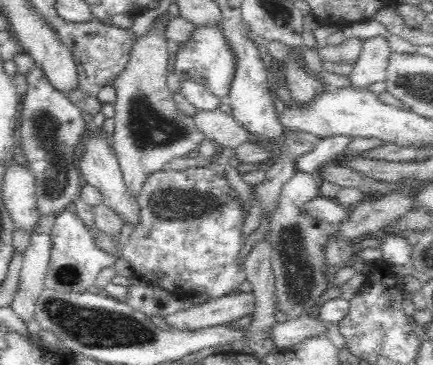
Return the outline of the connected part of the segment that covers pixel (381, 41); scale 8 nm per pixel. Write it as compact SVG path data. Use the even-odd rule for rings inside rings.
M384 37L366 39L353 69L349 74L343 75L343 79L349 80L352 87L364 89L375 82L385 81L389 52L390 47Z

